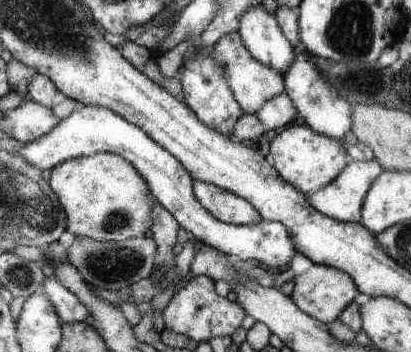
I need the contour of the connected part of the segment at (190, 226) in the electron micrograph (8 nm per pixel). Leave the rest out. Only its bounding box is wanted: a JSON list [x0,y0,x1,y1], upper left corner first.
[16,106,298,268]

